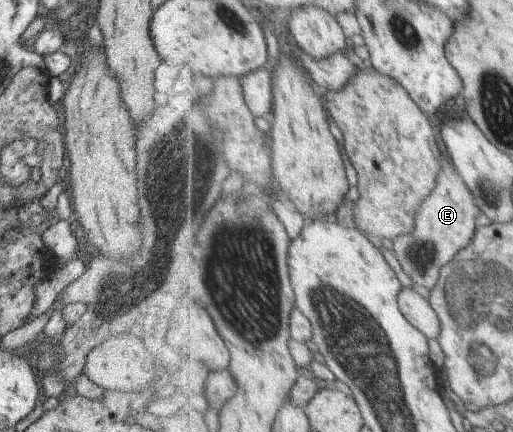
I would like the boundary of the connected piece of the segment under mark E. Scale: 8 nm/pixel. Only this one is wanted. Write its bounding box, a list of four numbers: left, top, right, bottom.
[393,150,481,291]

